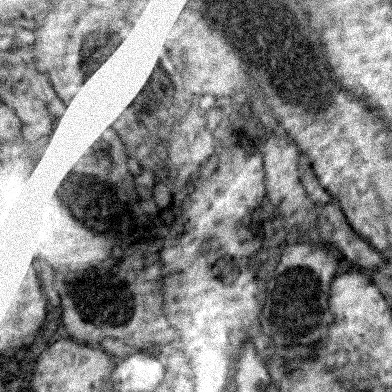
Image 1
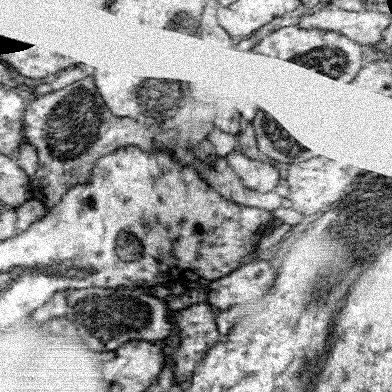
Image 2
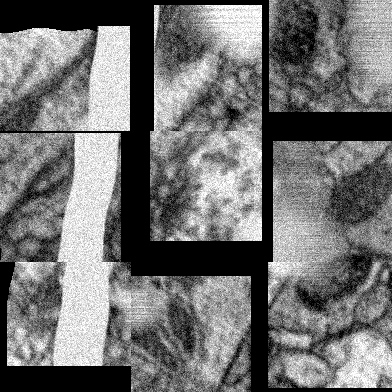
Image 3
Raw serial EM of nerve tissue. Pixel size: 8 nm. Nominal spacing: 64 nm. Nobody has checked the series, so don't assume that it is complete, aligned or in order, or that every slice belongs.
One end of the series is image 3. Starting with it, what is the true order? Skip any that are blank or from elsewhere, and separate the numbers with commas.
3, 2, 1

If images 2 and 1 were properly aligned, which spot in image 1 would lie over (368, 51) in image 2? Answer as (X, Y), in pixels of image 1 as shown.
(102, 0)

